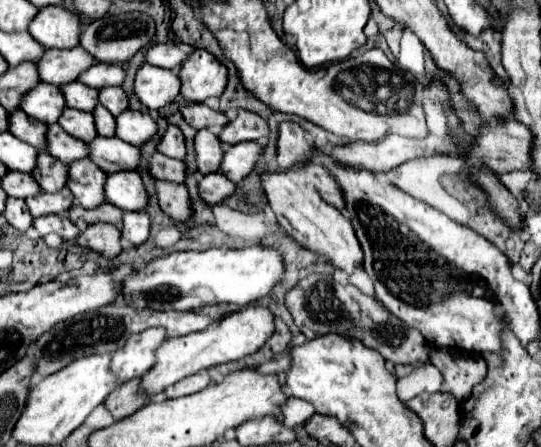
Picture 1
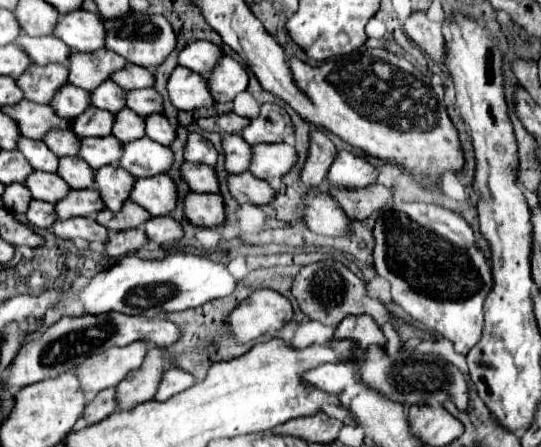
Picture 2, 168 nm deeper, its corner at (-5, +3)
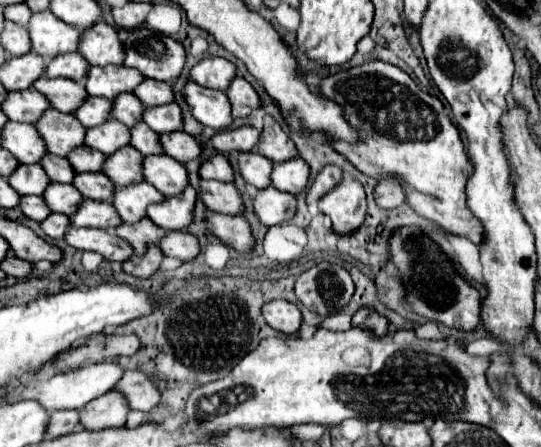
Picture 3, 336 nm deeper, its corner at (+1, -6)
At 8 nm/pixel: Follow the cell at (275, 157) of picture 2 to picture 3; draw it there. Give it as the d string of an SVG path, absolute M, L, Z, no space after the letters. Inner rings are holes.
M296 156L296 158L290 158L286 162L274 164L272 174L270 174L270 182L274 188L278 188L282 192L298 194L300 190L304 190L308 176L310 176L308 164L300 156Z

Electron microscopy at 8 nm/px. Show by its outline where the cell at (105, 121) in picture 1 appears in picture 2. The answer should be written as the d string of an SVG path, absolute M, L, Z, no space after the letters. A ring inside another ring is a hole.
M126 107L120 113L116 113L116 123L114 123L112 133L122 143L136 141L136 139L146 135L146 131L144 131L144 117L140 117L138 113L134 113L132 109Z

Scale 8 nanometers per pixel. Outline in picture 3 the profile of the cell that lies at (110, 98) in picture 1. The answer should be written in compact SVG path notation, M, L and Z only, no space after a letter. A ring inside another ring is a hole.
M174 102L146 108L144 114L142 114L142 120L152 130L156 130L158 134L162 134L162 132L174 132L174 130L182 128L182 112L180 112L180 108Z

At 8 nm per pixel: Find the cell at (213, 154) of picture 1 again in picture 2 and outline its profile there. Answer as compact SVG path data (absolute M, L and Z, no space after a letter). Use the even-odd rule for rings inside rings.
M222 135L222 147L226 155L228 173L244 173L250 169L252 147L240 135Z

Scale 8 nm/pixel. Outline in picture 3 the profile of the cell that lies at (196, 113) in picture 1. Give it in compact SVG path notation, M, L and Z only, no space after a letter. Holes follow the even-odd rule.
M252 126L228 128L214 134L210 142L218 152L250 152L256 150L256 142L260 142L260 132Z

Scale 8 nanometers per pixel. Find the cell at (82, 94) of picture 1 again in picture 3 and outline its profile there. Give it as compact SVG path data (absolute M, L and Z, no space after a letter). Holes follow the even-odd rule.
M118 94L112 100L112 118L116 118L118 122L122 122L124 126L134 126L136 120L140 120L140 110L144 110L144 106L140 104L140 100L134 94Z

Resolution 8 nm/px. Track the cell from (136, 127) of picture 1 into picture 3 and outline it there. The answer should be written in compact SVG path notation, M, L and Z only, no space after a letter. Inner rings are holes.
M168 132L168 134L160 134L160 146L164 150L164 154L168 154L170 158L186 164L192 158L200 156L200 144L194 136L186 134L186 132Z

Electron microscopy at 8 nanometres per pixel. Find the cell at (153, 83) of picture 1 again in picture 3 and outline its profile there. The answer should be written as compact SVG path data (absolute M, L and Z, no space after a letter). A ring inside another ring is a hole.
M186 82L182 88L182 94L192 116L200 124L210 126L214 130L224 130L230 126L232 114L224 92L198 86L196 82Z

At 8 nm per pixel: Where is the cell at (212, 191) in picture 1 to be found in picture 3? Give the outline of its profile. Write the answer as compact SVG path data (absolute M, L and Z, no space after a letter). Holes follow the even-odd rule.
M268 186L258 190L256 196L252 196L252 208L262 226L274 226L294 216L296 198L288 192L280 192Z

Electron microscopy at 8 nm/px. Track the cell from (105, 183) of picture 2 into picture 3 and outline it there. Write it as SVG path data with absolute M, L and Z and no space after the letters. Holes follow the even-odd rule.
M146 182L130 184L130 186L116 186L112 192L112 204L122 218L124 224L132 224L146 216L146 206L152 202L158 202L164 198L154 186L148 186Z

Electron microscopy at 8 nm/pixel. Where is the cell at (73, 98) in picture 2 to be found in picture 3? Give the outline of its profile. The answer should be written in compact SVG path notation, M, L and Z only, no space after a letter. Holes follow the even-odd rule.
M88 96L76 110L74 116L82 122L82 126L98 126L100 122L108 120L108 106L112 106L112 100Z

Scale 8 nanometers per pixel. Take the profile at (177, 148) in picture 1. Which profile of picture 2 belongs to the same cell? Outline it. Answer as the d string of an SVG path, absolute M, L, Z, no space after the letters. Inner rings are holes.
M190 133L188 143L184 147L184 159L190 163L206 163L206 165L216 165L218 159L218 151L214 149L214 145L204 139L198 133Z

